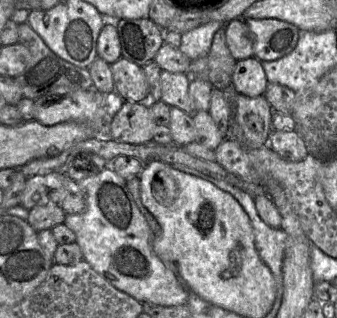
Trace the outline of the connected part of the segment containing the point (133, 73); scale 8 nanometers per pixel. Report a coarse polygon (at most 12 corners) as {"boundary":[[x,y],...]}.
{"boundary":[[124,57],[110,66],[121,101],[147,102],[141,66]]}

